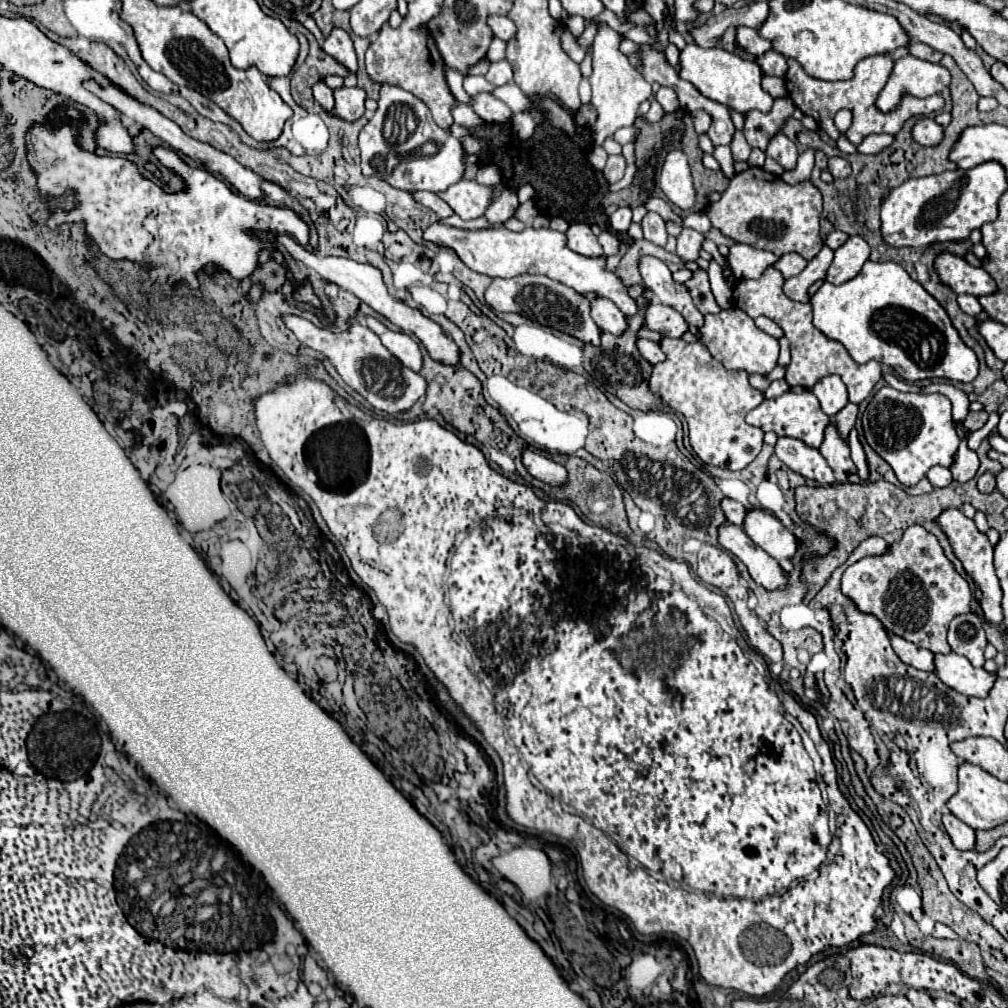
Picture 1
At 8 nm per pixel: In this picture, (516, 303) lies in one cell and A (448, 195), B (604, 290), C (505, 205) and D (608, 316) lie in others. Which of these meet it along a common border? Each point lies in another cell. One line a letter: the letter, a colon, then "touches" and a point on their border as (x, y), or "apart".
A: apart
B: touches (547, 277)
C: apart
D: touches (591, 314)

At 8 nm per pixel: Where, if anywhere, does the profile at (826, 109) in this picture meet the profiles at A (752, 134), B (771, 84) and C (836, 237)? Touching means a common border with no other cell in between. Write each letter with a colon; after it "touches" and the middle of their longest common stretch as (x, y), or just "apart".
A: touches (791, 100)
B: touches (785, 87)
C: apart

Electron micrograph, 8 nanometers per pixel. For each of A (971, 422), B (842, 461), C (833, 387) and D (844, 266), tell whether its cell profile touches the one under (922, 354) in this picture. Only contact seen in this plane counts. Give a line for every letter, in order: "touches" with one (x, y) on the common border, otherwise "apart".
A: apart
B: apart
C: apart
D: touches (848, 279)

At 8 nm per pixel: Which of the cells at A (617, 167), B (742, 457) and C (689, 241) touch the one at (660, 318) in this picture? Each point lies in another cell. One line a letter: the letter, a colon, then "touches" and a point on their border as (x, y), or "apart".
A: apart
B: touches (672, 337)
C: apart

